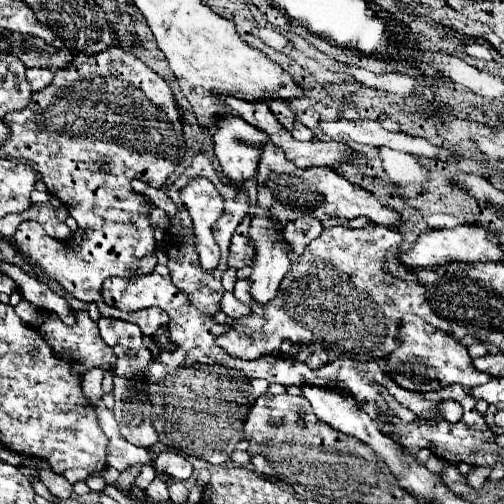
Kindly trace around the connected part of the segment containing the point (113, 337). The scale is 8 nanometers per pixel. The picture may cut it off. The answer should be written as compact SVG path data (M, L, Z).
M101 318L99 332L103 342L109 348L113 348L117 356L117 364L113 370L113 398L115 398L113 414L115 414L115 420L119 422L121 434L135 446L143 446L143 448L153 446L157 442L157 432L153 428L153 418L151 418L153 406L149 402L147 388L143 384L143 380L147 378L147 364L151 362L151 352L143 342L143 332L139 330L139 326L123 320L115 320L115 318Z

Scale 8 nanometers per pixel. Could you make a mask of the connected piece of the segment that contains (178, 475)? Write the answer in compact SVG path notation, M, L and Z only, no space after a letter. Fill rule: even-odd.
M159 452L155 458L153 458L153 466L159 474L165 474L165 476L171 476L175 480L189 480L191 474L193 474L193 466L177 452Z

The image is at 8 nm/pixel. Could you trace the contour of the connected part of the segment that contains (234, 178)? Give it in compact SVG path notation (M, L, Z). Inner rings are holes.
M221 118L213 130L215 156L219 160L221 172L237 186L255 176L259 162L259 148L255 144L267 142L267 134L253 130L241 118ZM235 138L247 140L247 144L237 144Z

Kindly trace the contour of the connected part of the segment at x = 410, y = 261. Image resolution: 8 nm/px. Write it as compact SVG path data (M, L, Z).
M455 226L443 230L427 230L417 238L417 242L399 254L399 262L407 268L425 268L425 266L439 266L447 262L501 262L503 252L497 246L497 238L487 234L479 226Z

